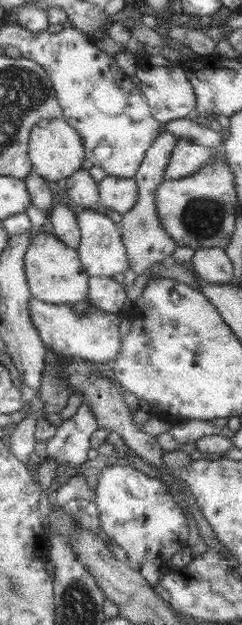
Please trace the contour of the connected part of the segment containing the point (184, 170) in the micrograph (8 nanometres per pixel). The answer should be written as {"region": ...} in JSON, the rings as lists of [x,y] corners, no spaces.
{"region":[[[178,137],[171,157],[164,170],[164,179],[184,178],[205,166],[218,149],[202,146],[186,137]]]}

